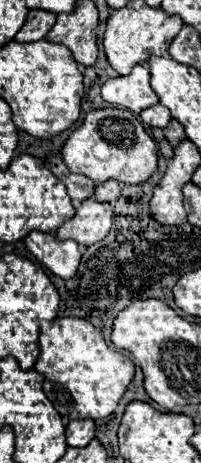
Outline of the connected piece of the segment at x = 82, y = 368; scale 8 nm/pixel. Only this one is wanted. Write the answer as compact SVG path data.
M55 318L41 330L39 336L41 356L35 370L45 376L43 392L53 402L55 410L69 418L105 418L115 412L127 386L135 376L135 364L121 352L111 350L101 332L81 318Z

